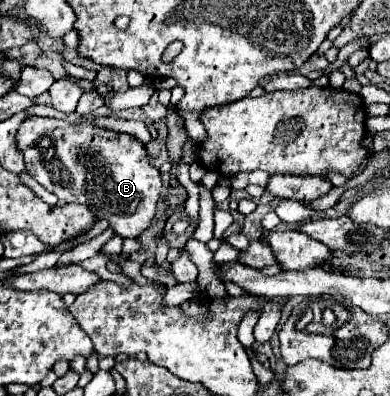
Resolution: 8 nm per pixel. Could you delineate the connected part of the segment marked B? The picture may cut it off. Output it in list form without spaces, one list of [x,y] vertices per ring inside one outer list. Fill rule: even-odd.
[[[30,117],[20,125],[16,139],[30,175],[62,203],[88,205],[94,217],[106,219],[122,239],[138,237],[150,227],[160,201],[162,181],[144,145],[132,135],[100,127],[92,121]]]

